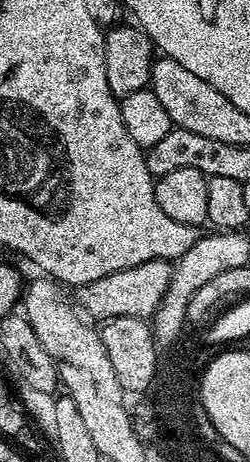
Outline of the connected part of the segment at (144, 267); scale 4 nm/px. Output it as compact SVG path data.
M149 261L136 267L128 267L124 271L116 271L112 275L104 275L92 283L81 286L77 290L76 301L90 319L99 317L105 323L114 317L153 318L155 311L164 299L164 291L168 291L168 283L174 274L171 262Z

